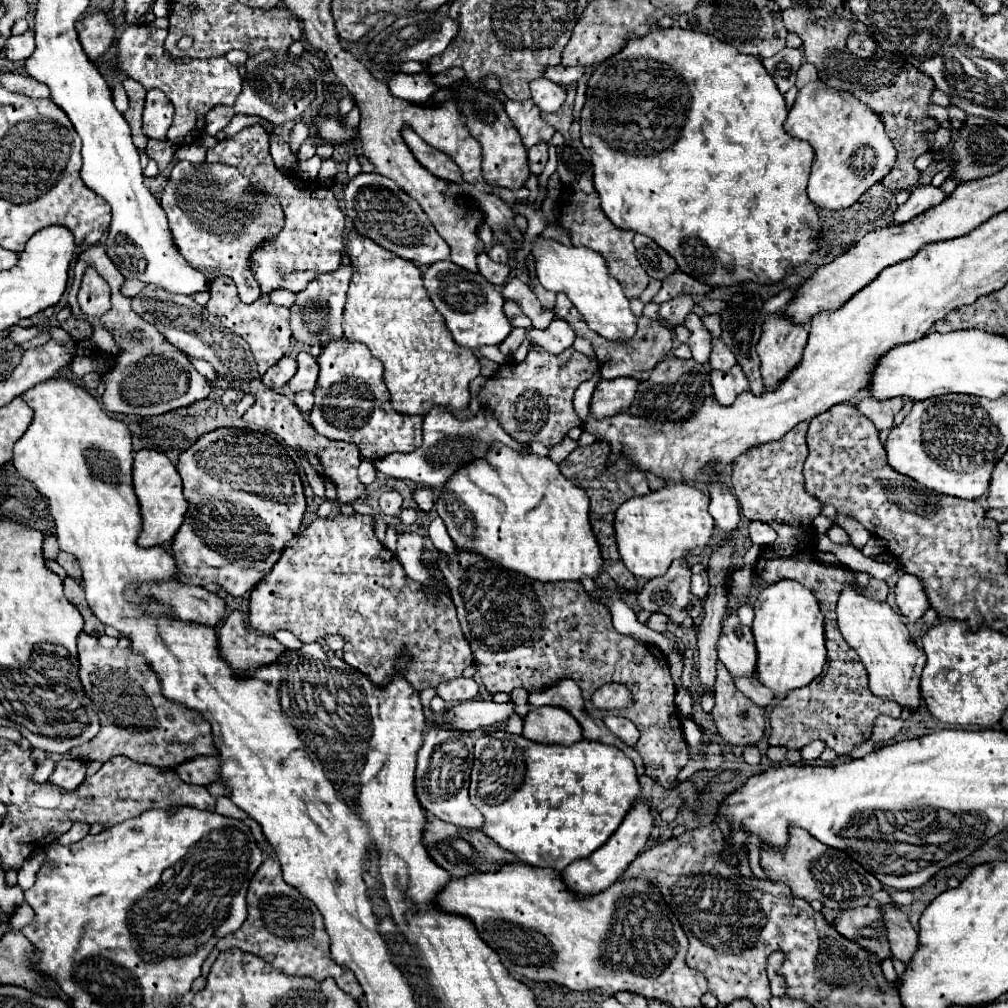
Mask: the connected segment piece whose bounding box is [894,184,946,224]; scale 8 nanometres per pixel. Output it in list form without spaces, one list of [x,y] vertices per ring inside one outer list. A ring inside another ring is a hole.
[[[932,184],[916,186],[916,188],[912,188],[910,198],[906,200],[906,204],[898,206],[898,210],[894,212],[894,222],[896,222],[896,224],[908,222],[908,220],[912,220],[914,216],[926,212],[928,208],[938,206],[944,198],[946,198],[946,194],[944,194],[940,188],[932,186]]]

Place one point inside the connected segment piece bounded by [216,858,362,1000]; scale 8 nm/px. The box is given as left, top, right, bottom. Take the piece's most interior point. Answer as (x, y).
(283, 926)

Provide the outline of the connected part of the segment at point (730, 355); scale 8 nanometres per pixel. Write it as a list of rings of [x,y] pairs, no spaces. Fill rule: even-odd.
[[[714,338],[714,348],[710,354],[712,370],[730,370],[734,364],[736,364],[734,352],[720,338]]]

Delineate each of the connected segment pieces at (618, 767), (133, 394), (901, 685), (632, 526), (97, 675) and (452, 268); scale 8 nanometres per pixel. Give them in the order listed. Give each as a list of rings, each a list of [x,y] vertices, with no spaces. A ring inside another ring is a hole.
[[[492,732],[492,734],[484,734],[482,738],[478,738],[478,742],[474,746],[474,766],[472,766],[472,776],[470,776],[470,800],[472,800],[472,804],[486,818],[484,832],[486,832],[488,838],[492,838],[494,842],[498,842],[504,850],[512,852],[520,862],[530,864],[530,866],[550,866],[554,870],[564,870],[570,862],[590,856],[594,850],[598,850],[614,834],[614,830],[624,820],[626,812],[634,806],[638,794],[640,794],[640,784],[638,784],[638,778],[636,778],[636,770],[634,770],[632,760],[624,752],[620,752],[618,748],[606,746],[602,742],[580,740],[580,742],[572,744],[572,746],[536,744],[536,742],[526,740],[524,736],[514,736],[514,734],[508,734],[508,732]],[[506,798],[510,798],[510,804],[502,804]]]
[[[90,246],[78,256],[78,262],[74,268],[76,276],[74,276],[72,288],[68,292],[68,304],[70,304],[72,314],[80,314],[78,312],[80,306],[76,302],[76,292],[78,292],[80,278],[84,276],[84,270],[88,266],[94,266],[100,272],[100,276],[108,282],[108,286],[112,290],[112,308],[102,318],[96,318],[96,320],[86,318],[86,320],[92,326],[104,326],[106,330],[112,330],[114,338],[118,338],[118,334],[116,334],[118,322],[126,322],[126,330],[142,330],[142,336],[144,336],[144,342],[138,342],[138,340],[122,342],[122,352],[120,352],[120,356],[116,356],[114,368],[102,376],[106,382],[106,390],[102,394],[102,402],[104,402],[106,410],[120,412],[120,414],[136,414],[136,416],[158,416],[158,414],[166,414],[176,408],[192,406],[194,402],[208,398],[210,384],[202,374],[198,374],[194,370],[188,356],[184,352],[180,352],[176,346],[172,346],[170,342],[166,342],[166,338],[158,336],[158,332],[154,332],[154,326],[148,326],[148,322],[142,322],[142,318],[138,318],[138,314],[132,312],[130,298],[120,294],[120,286],[122,286],[124,278],[118,272],[118,268],[112,264],[112,260],[108,258],[104,246]]]
[[[854,572],[856,586],[846,586],[840,594],[836,614],[838,626],[844,640],[858,652],[862,664],[868,670],[868,688],[874,696],[892,700],[900,704],[904,710],[918,712],[920,710],[920,674],[926,664],[926,656],[914,644],[908,628],[902,622],[902,616],[888,606],[888,602],[876,602],[862,592],[868,584],[868,574]]]
[[[668,484],[658,494],[630,498],[616,512],[616,544],[624,566],[644,580],[662,576],[670,564],[688,554],[700,556],[714,532],[714,518],[708,512],[710,496],[688,484]]]
[[[86,632],[78,638],[78,658],[80,658],[80,680],[94,702],[94,708],[98,710],[98,716],[102,718],[102,728],[98,736],[78,748],[74,748],[70,754],[78,760],[110,760],[114,756],[126,756],[140,764],[150,764],[158,768],[176,768],[188,760],[194,760],[198,756],[216,756],[216,746],[212,738],[210,722],[196,710],[188,710],[184,706],[178,706],[162,696],[162,686],[150,664],[142,654],[136,654],[132,650],[122,648],[104,648],[94,636],[88,636]]]
[[[444,260],[436,262],[434,266],[428,266],[428,270],[424,272],[424,286],[436,310],[444,316],[446,326],[456,344],[466,346],[470,350],[476,350],[484,344],[496,346],[504,342],[506,336],[512,332],[512,322],[506,318],[502,310],[504,298],[500,290],[494,284],[490,284],[484,276],[468,272],[456,266],[454,262]]]

